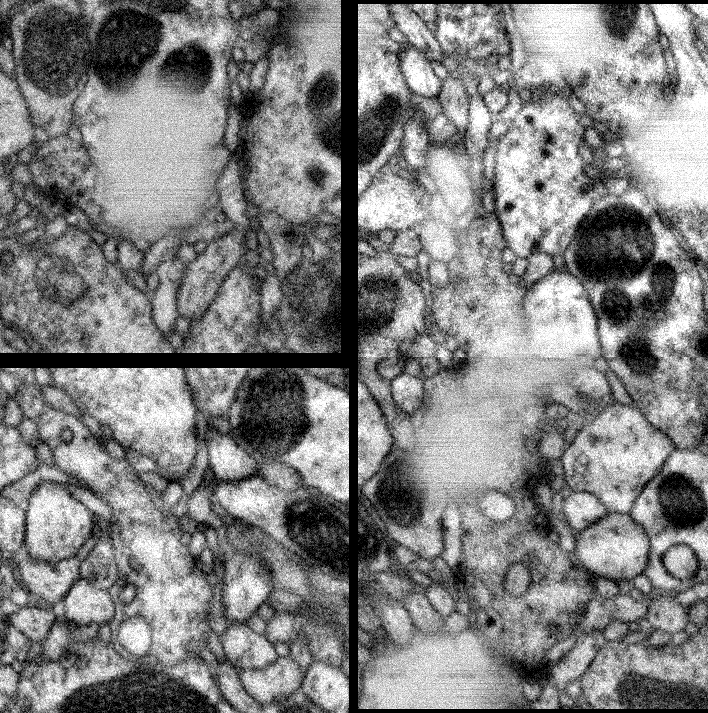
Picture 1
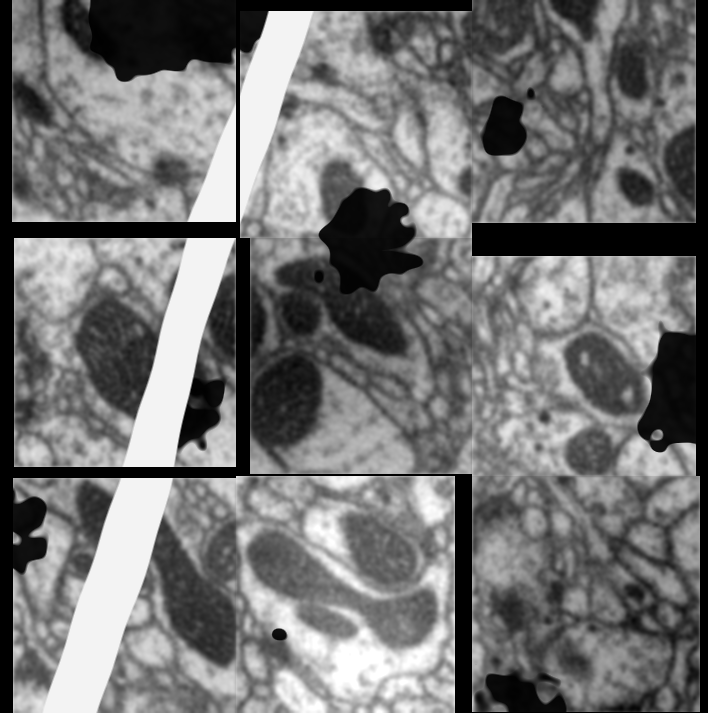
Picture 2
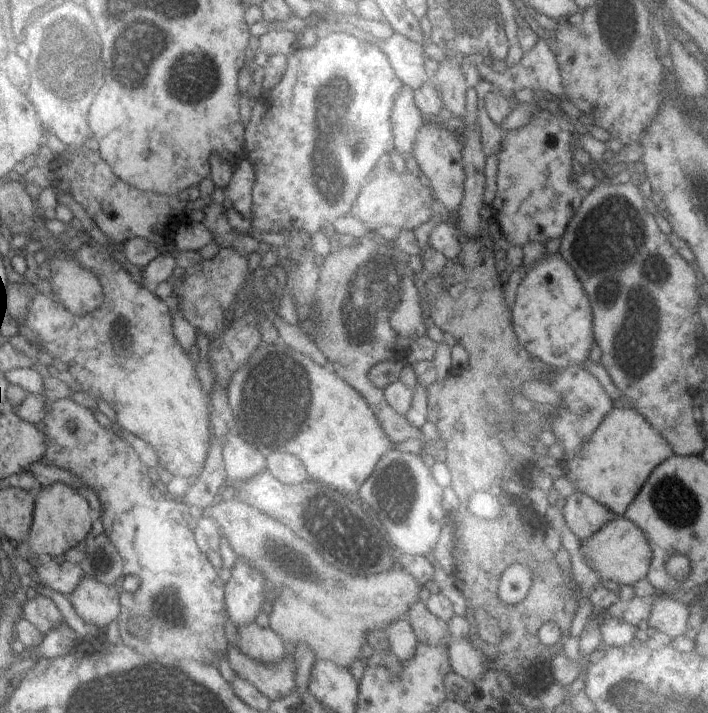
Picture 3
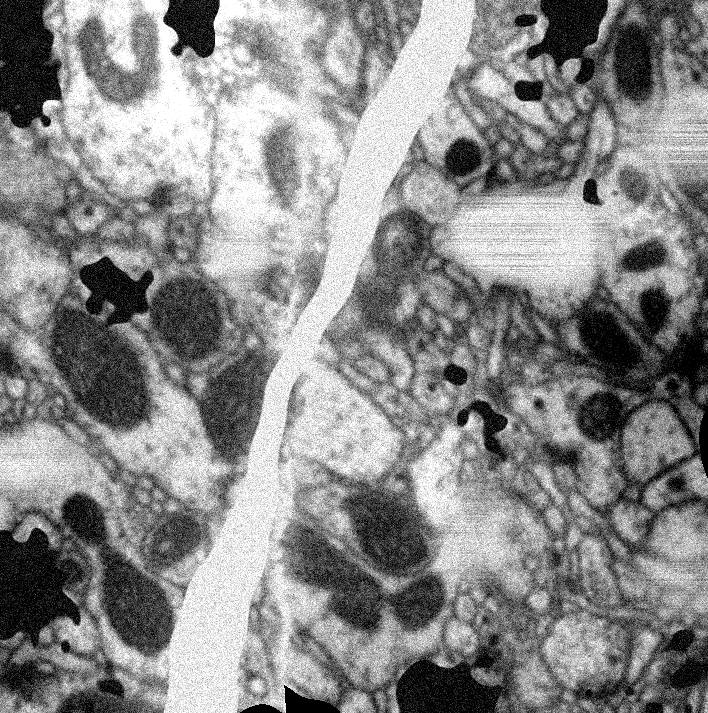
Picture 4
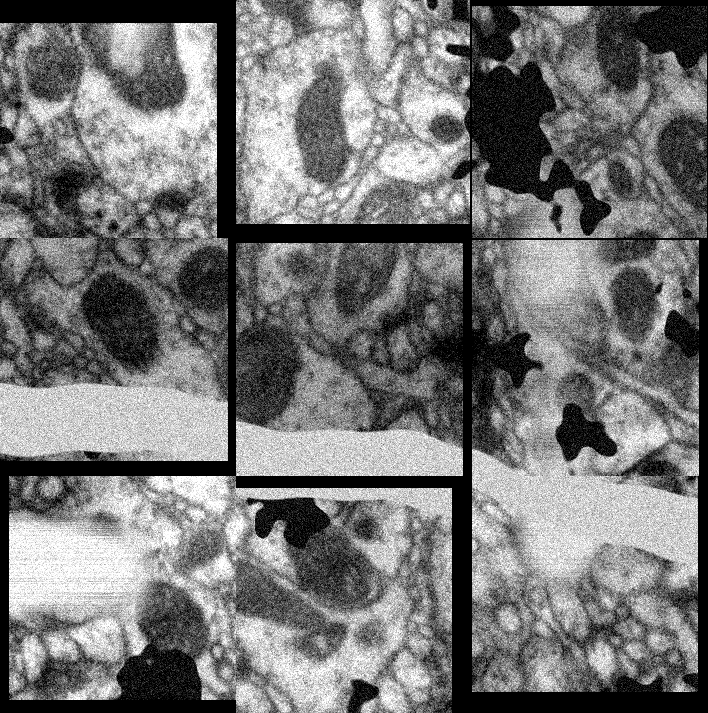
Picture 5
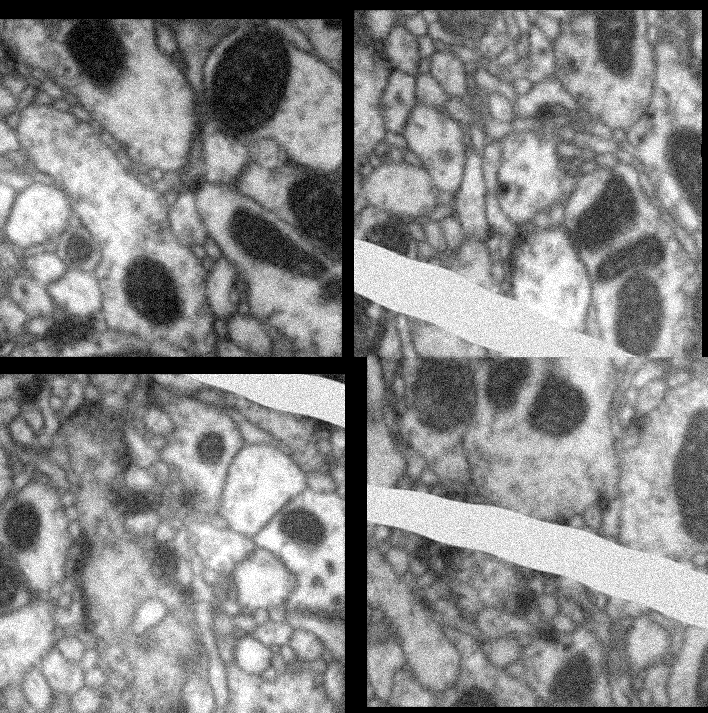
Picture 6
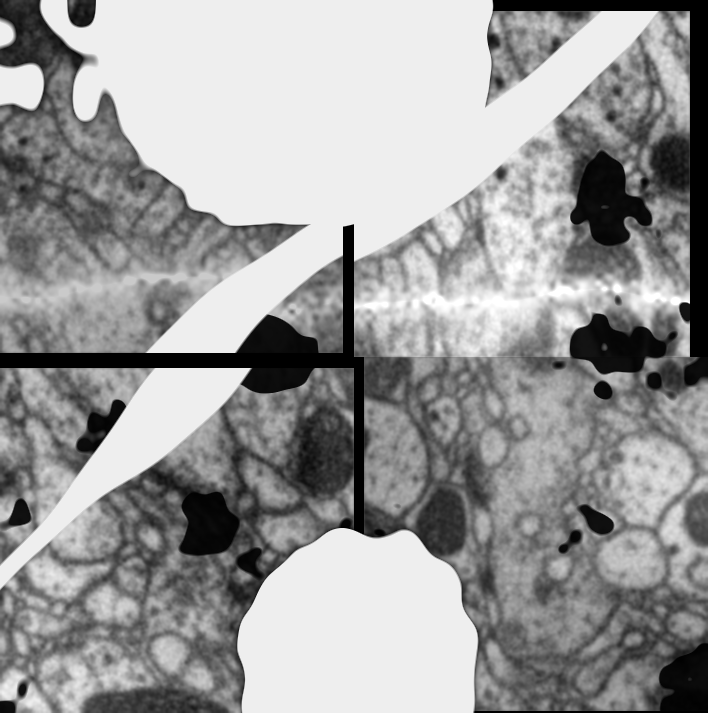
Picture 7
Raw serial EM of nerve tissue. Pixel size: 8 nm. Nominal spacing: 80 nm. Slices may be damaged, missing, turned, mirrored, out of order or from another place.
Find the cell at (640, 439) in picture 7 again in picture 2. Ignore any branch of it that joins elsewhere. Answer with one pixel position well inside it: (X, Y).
(646, 469)

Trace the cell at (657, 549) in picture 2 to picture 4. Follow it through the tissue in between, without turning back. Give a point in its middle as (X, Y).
(632, 521)

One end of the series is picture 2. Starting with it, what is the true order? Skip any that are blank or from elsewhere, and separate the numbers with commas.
2, 4, 5, 6, 3, 1, 7

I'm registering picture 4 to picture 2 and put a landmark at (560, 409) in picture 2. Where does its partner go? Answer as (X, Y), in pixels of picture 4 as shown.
(568, 377)

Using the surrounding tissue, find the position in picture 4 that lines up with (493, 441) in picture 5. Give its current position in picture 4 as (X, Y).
(523, 464)

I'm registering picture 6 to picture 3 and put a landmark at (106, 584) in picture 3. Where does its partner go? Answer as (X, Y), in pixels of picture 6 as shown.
(86, 268)

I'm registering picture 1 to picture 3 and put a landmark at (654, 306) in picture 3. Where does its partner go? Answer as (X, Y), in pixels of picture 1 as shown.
(657, 309)

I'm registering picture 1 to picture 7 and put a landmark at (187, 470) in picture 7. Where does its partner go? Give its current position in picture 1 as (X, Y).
(147, 440)

